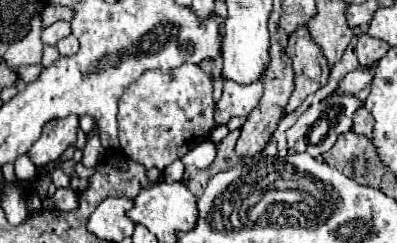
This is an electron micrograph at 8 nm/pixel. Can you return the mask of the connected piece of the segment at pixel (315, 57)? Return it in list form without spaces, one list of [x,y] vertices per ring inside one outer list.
[[[307,26],[297,28],[289,36],[285,54],[291,58],[293,72],[295,72],[295,90],[289,98],[289,104],[285,106],[285,114],[289,114],[295,108],[299,108],[309,94],[313,94],[315,90],[327,84],[329,66],[319,46],[311,40]]]

